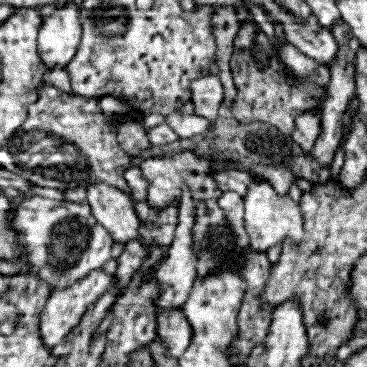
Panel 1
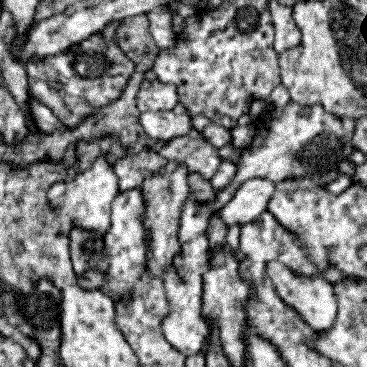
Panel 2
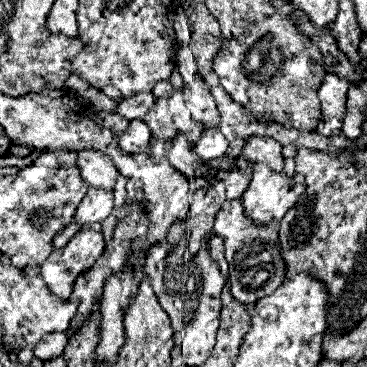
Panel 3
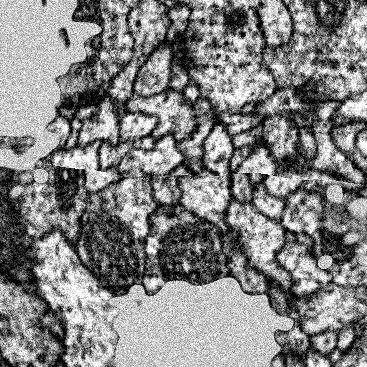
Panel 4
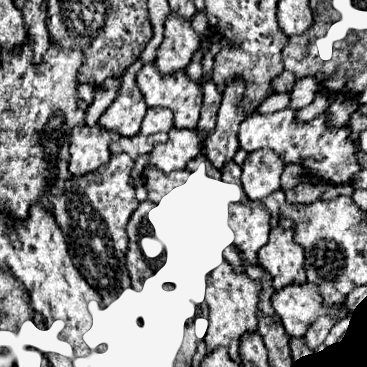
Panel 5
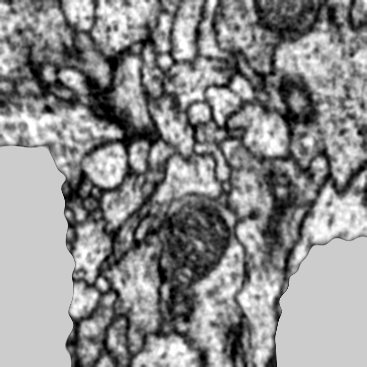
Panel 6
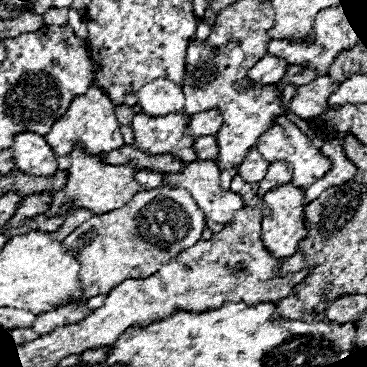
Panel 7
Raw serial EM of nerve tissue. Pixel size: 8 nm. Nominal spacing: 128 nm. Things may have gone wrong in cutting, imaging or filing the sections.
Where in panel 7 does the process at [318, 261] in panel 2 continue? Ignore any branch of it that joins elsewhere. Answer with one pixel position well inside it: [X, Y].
[207, 122]

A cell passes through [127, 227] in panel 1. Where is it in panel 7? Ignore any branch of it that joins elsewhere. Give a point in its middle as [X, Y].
[160, 96]

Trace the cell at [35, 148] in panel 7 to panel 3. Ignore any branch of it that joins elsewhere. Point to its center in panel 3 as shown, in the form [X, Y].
[15, 299]

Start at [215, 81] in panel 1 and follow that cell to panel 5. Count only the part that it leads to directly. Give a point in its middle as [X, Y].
[180, 45]

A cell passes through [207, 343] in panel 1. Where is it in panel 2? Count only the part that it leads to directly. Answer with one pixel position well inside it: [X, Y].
[142, 322]

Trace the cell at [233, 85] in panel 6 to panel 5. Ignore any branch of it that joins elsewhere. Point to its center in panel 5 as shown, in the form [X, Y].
[104, 99]

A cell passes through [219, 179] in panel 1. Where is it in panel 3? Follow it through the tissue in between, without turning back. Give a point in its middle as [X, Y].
[236, 182]

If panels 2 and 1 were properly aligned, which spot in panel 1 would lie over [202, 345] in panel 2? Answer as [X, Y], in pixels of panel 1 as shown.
[161, 343]

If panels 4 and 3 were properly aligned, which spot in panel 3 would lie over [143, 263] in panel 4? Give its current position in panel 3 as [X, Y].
[226, 278]

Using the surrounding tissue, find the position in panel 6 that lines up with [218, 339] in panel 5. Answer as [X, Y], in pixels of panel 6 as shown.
[151, 340]

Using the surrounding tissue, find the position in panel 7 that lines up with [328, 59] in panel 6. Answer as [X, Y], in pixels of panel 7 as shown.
[364, 237]

